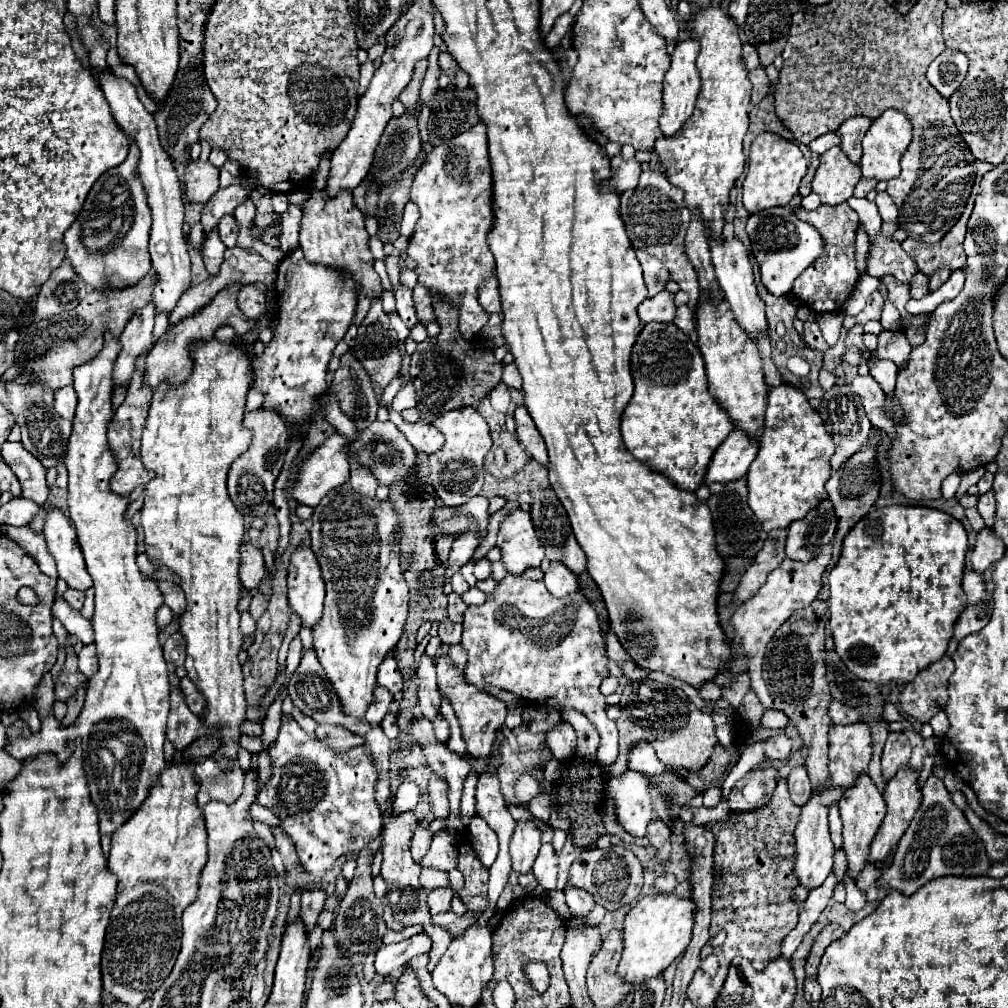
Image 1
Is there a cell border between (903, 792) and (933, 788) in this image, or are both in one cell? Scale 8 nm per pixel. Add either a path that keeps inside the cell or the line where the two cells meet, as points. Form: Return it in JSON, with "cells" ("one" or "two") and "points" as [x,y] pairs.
{"cells":"two","points":[[891,856],[895,848],[897,848],[900,839],[904,836],[906,829],[910,826],[912,819],[915,817],[918,807],[921,805],[920,787]]}

